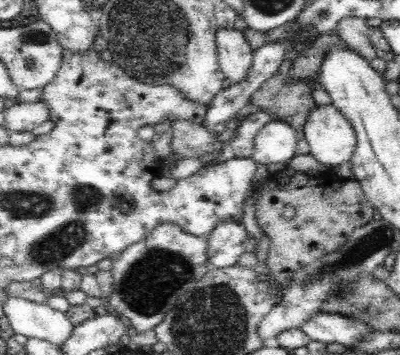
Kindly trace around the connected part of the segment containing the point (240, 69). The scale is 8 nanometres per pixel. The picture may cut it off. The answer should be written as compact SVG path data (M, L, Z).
M219 28L215 32L215 42L217 43L217 58L224 75L232 84L243 82L251 68L254 54L243 31Z

